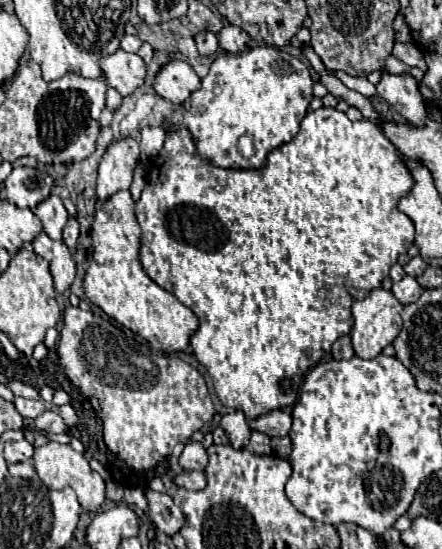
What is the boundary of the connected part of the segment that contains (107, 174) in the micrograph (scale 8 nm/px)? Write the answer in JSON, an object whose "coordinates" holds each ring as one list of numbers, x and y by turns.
{"coordinates":[[122,137,114,141,102,155,98,167,96,195,104,201,120,189,128,189,132,183,132,171,138,163,138,141]]}

